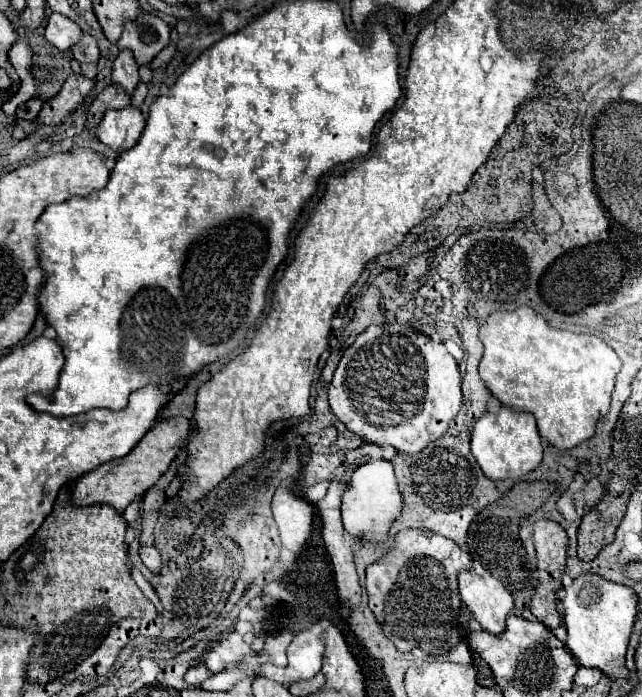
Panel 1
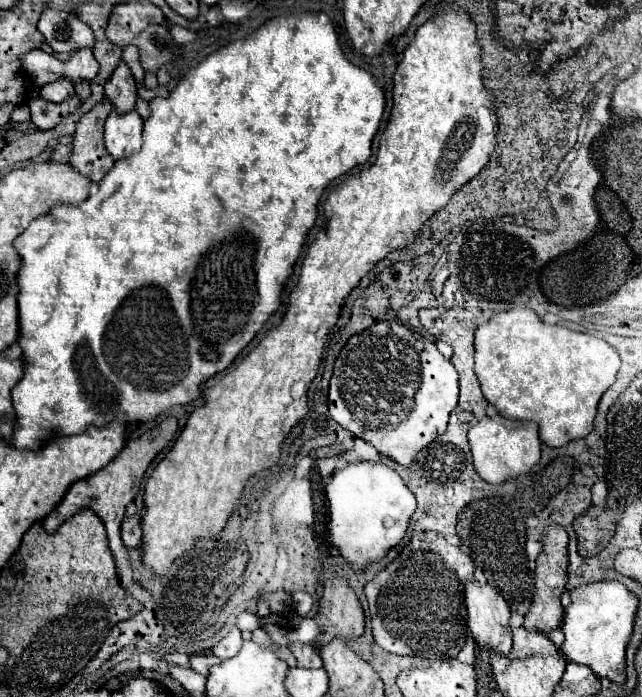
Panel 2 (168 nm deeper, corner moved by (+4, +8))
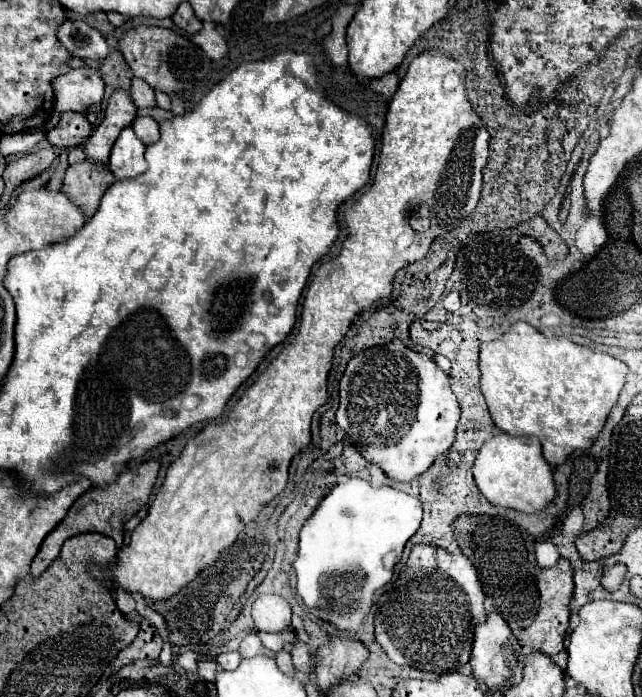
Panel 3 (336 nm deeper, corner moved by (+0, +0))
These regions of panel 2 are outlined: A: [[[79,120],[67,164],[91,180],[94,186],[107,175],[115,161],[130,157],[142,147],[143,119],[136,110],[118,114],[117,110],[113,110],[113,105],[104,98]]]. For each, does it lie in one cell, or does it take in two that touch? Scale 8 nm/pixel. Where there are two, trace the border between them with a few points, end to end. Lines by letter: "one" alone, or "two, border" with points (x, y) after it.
A: two, border (112, 109), (104, 121), (103, 140), (107, 152), (115, 160)

